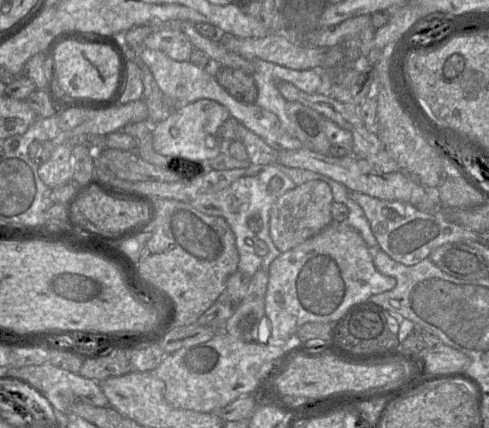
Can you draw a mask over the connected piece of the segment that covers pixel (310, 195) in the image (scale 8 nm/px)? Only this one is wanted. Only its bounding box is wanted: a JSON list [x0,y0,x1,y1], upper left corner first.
[270,180,334,253]

